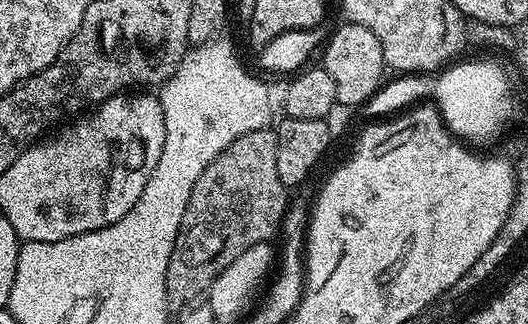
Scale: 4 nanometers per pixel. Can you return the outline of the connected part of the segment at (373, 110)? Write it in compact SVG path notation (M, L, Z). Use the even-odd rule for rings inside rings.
M469 60L452 63L436 73L403 74L388 79L363 106L369 118L387 118L396 115L399 102L412 103L413 92L431 101L441 120L457 139L478 146L491 144L508 131L505 124L511 118L511 100L507 92L508 73L491 60Z

